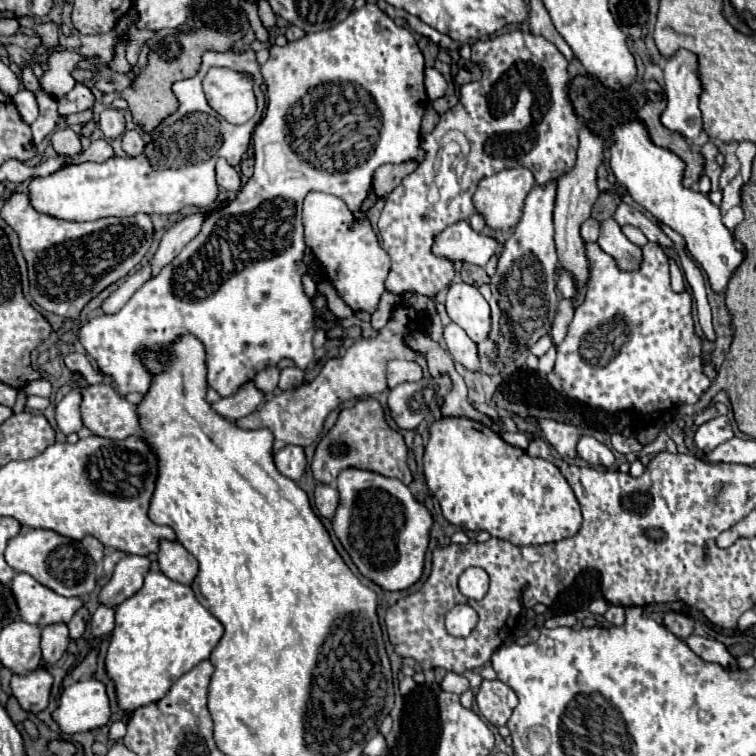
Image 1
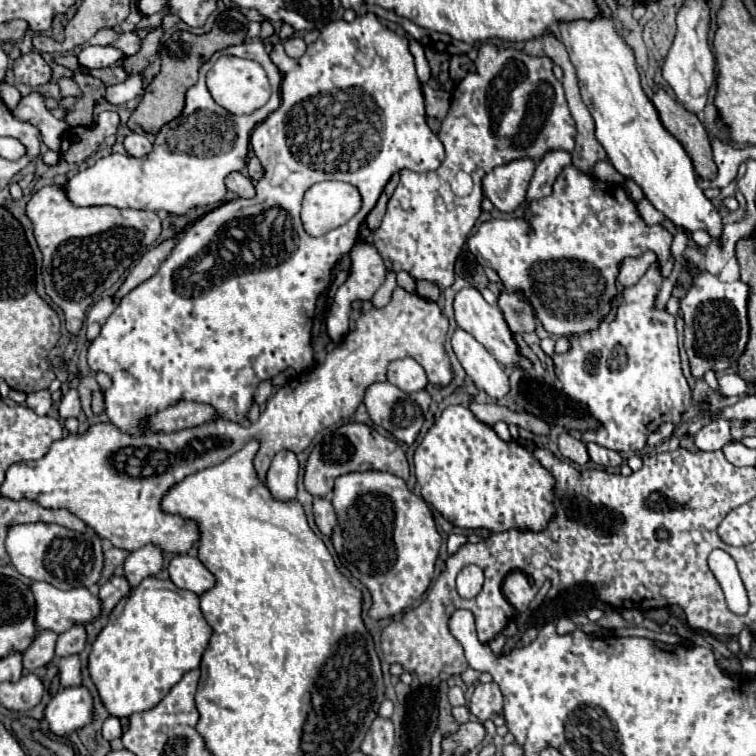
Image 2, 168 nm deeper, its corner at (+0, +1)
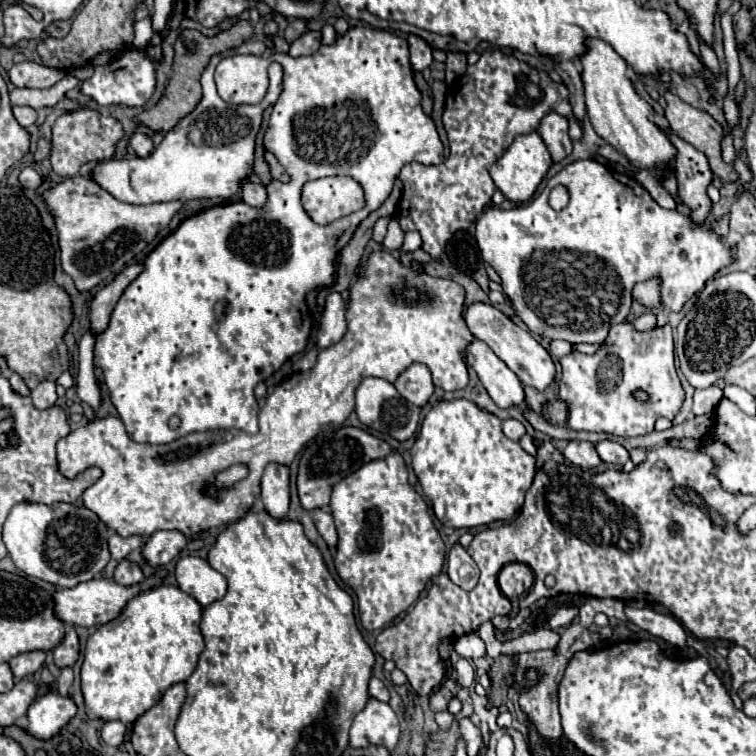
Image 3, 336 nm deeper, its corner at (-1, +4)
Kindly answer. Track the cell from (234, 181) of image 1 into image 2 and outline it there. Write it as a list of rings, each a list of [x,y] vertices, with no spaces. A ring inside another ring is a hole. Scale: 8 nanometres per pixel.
[[[234,171],[234,173],[230,173],[230,175],[226,177],[226,187],[228,187],[232,193],[236,193],[238,197],[252,197],[252,195],[254,195],[254,185],[252,185],[252,181],[250,181],[248,177],[244,177],[242,173],[238,173],[238,171]]]

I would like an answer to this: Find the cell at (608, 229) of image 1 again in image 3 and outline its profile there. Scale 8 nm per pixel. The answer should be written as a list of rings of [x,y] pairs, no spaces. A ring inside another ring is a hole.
[[[653,278],[649,282],[643,282],[643,284],[637,284],[633,288],[633,296],[639,304],[643,304],[647,310],[653,310],[659,306],[661,298],[659,298],[659,280]]]

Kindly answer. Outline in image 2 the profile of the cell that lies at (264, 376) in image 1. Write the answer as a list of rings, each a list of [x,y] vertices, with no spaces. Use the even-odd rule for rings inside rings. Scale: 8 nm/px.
[[[262,381],[262,383],[258,385],[258,389],[256,389],[254,401],[256,401],[258,405],[262,405],[262,403],[266,403],[266,399],[270,397],[270,393],[272,393],[272,383],[270,383],[270,381]]]

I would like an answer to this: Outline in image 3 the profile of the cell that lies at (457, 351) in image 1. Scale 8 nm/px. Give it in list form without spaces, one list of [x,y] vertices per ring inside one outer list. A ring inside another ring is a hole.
[[[475,340],[469,344],[467,362],[477,372],[481,384],[499,408],[519,406],[525,400],[521,380],[485,342]]]

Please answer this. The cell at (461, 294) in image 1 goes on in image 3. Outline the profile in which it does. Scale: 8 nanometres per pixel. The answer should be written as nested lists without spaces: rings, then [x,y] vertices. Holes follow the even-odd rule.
[[[473,304],[467,308],[465,312],[465,322],[471,330],[471,334],[479,340],[483,340],[517,376],[525,386],[533,386],[535,390],[543,392],[555,378],[555,364],[553,358],[549,356],[549,352],[523,328],[519,328],[517,324],[513,324],[513,320],[509,316],[505,316],[503,312],[499,312],[497,308],[489,306],[489,304]]]

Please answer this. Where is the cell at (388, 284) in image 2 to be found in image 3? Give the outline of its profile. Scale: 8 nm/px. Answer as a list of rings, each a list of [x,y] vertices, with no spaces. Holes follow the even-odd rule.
[[[391,216],[391,222],[389,222],[389,226],[387,226],[387,236],[385,236],[385,240],[383,240],[383,246],[385,246],[387,250],[391,250],[391,252],[393,252],[393,250],[399,250],[399,246],[403,244],[403,238],[405,238],[405,232],[401,230],[397,218]]]

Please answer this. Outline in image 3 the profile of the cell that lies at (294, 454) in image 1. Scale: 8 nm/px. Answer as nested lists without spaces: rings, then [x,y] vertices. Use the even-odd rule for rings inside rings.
[[[269,464],[261,476],[261,500],[269,516],[285,518],[289,510],[289,468]]]

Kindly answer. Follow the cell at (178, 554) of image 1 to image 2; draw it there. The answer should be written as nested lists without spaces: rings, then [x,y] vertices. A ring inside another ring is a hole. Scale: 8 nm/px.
[[[174,555],[168,573],[176,587],[188,589],[196,595],[202,595],[214,585],[214,575],[200,563],[200,559],[190,555]]]

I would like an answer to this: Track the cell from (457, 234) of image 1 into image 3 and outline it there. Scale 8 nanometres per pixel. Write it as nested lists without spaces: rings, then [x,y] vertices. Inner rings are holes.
[[[577,160],[577,162],[569,164],[569,166],[565,166],[561,172],[557,172],[553,178],[547,180],[547,184],[545,184],[545,188],[543,188],[543,192],[539,196],[535,196],[533,200],[529,200],[523,206],[517,206],[517,208],[511,208],[511,210],[503,210],[503,208],[497,208],[497,206],[487,208],[483,212],[483,216],[477,220],[477,234],[475,234],[475,238],[477,238],[477,246],[481,250],[483,260],[487,264],[491,264],[495,268],[495,272],[501,276],[503,292],[511,300],[511,308],[523,320],[523,324],[531,332],[535,332],[535,334],[539,334],[543,338],[549,338],[549,340],[559,338],[559,340],[567,340],[571,344],[579,344],[579,342],[599,344],[599,342],[603,342],[607,338],[607,332],[609,332],[609,328],[613,324],[625,322],[627,316],[629,316],[629,310],[631,310],[631,302],[633,302],[633,286],[637,282],[647,282],[651,278],[659,278],[661,280],[661,300],[663,300],[665,310],[679,312],[685,306],[685,302],[691,300],[705,286],[705,282],[709,278],[713,278],[719,270],[723,270],[723,268],[727,268],[727,266],[731,266],[735,262],[735,254],[733,254],[731,246],[719,234],[715,234],[715,230],[709,224],[705,224],[705,222],[703,224],[695,224],[689,214],[683,214],[679,210],[665,210],[665,208],[661,208],[651,198],[651,194],[635,178],[629,178],[625,174],[619,174],[619,172],[615,172],[615,170],[599,164],[595,160]],[[557,184],[567,186],[569,196],[571,196],[567,208],[563,208],[559,212],[555,212],[549,206],[549,202],[547,202],[551,188],[557,186]]]

